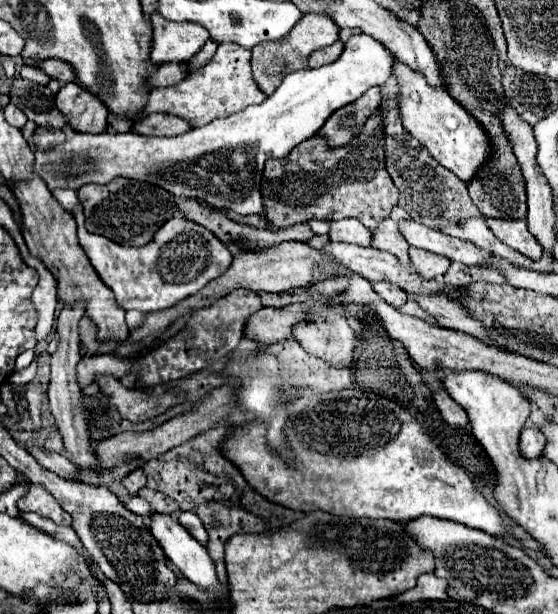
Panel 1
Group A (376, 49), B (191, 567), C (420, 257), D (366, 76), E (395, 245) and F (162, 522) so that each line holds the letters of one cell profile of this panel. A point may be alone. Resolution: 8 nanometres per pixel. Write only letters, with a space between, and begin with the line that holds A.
A D
B F
C
E

